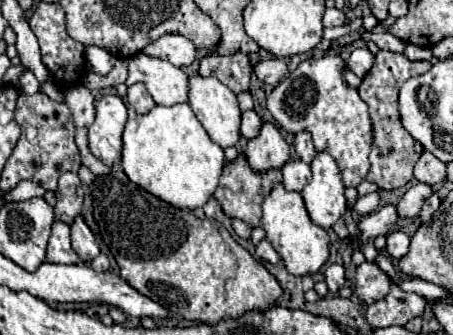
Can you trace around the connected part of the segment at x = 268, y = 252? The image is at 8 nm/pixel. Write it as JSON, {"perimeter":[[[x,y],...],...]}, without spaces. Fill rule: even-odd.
{"perimeter":[[[263,238],[259,244],[257,244],[257,256],[261,258],[261,260],[265,260],[265,262],[269,262],[269,264],[279,264],[279,254],[275,252],[275,248]]]}

